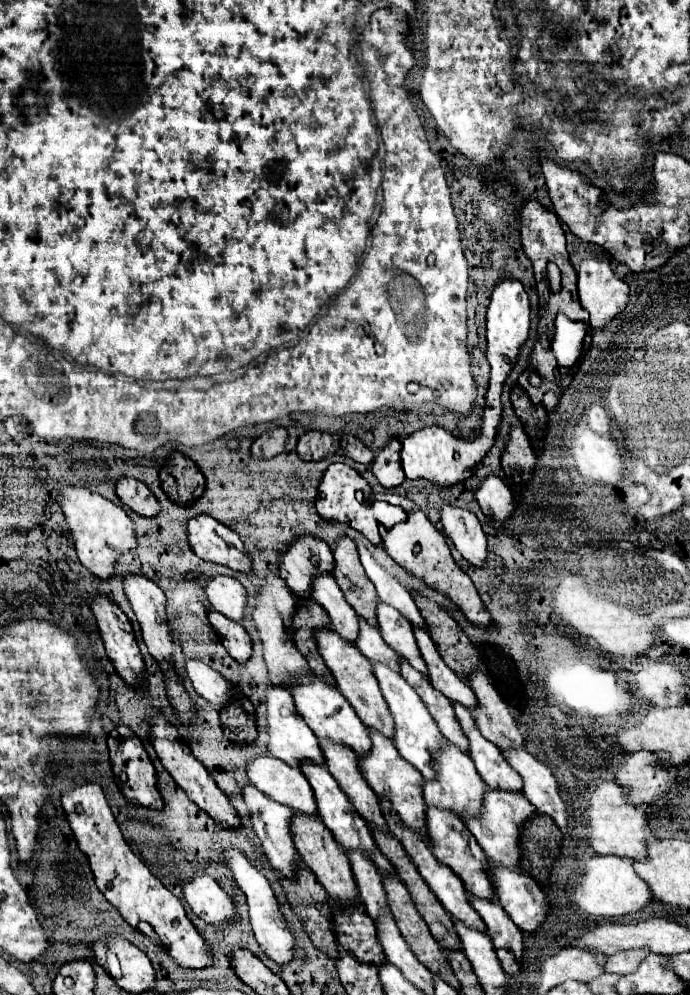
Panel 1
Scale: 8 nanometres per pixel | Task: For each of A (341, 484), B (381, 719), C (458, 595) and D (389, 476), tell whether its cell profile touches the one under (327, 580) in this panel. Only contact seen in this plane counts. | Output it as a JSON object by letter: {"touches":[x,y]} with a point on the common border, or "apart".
{"A":"apart","B":{"touches":[341,635]},"C":"apart","D":"apart"}

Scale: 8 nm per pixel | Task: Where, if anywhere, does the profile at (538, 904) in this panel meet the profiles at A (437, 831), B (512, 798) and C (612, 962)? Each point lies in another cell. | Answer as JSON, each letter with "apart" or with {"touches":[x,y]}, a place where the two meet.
{"A":{"touches":[489,879]},"B":{"touches":[502,864]},"C":"apart"}

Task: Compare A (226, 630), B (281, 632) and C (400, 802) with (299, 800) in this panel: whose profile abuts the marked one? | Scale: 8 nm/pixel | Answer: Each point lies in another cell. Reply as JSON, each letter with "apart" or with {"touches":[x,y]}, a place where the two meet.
{"A":"apart","B":"apart","C":"apart"}

